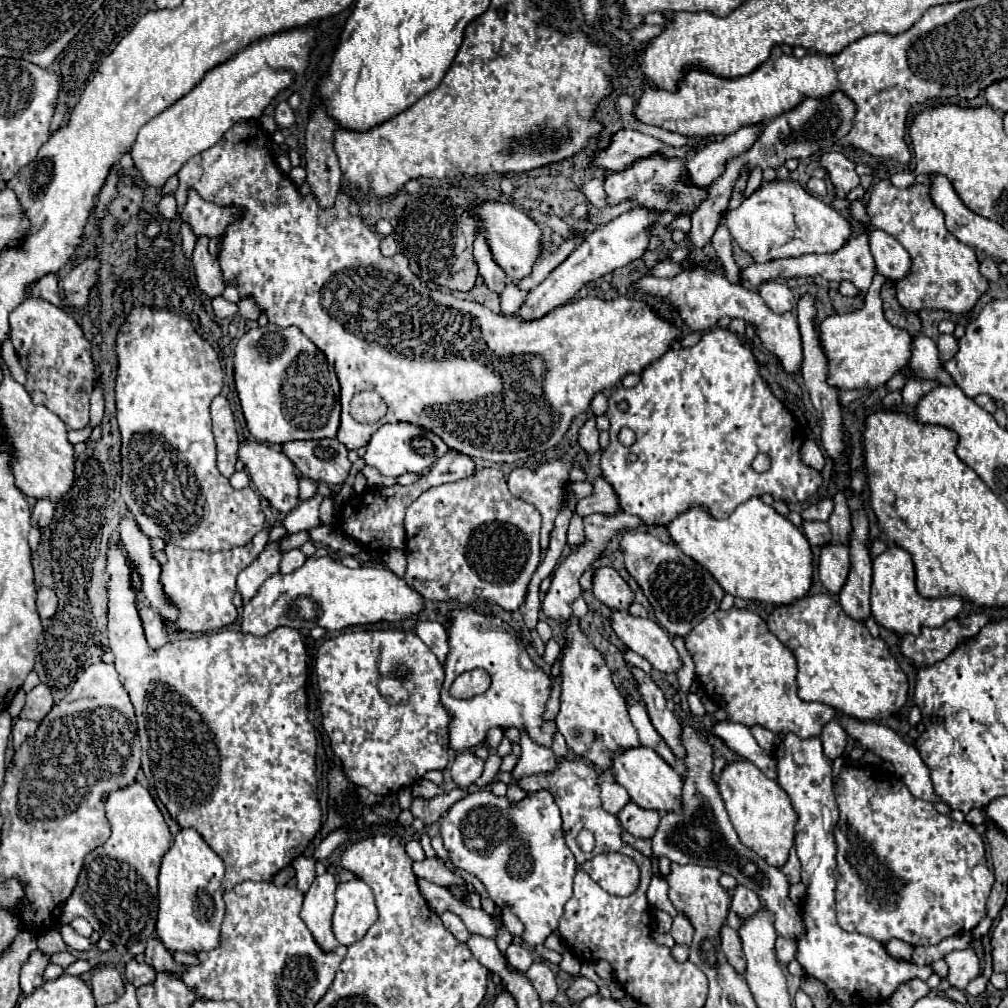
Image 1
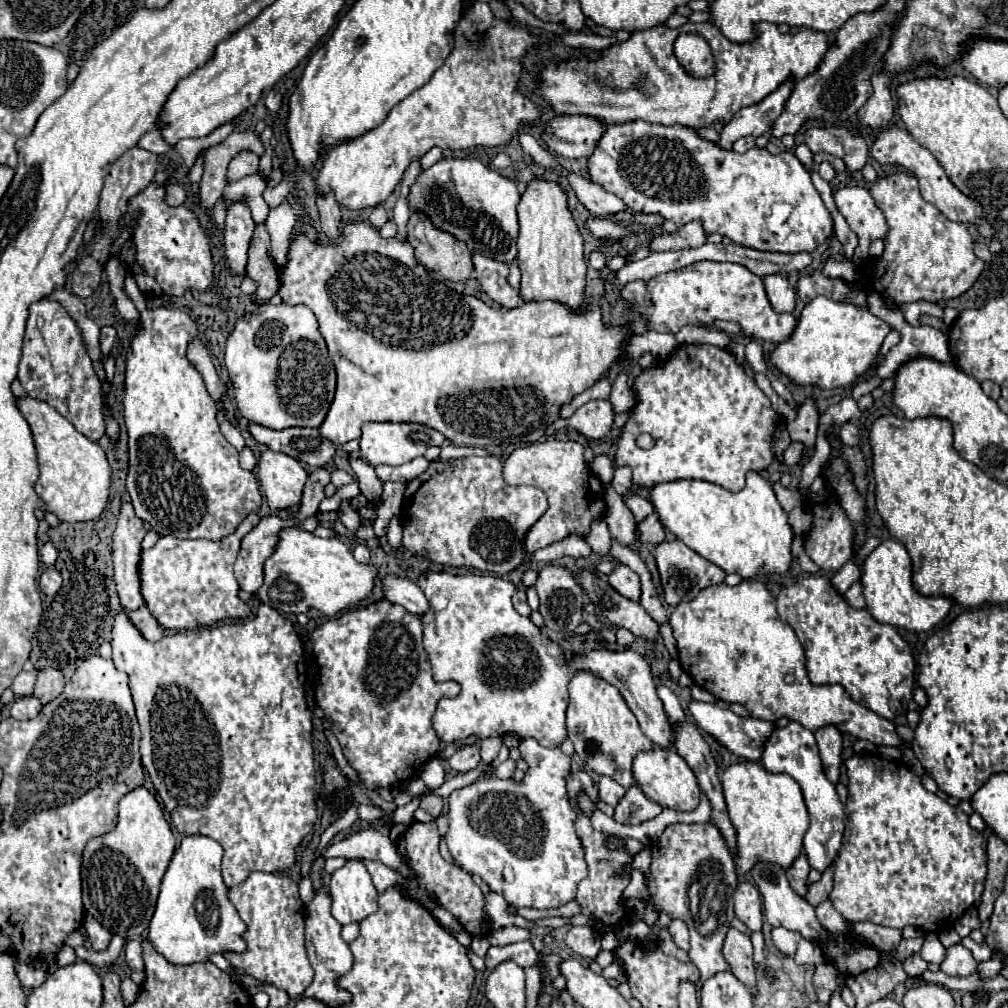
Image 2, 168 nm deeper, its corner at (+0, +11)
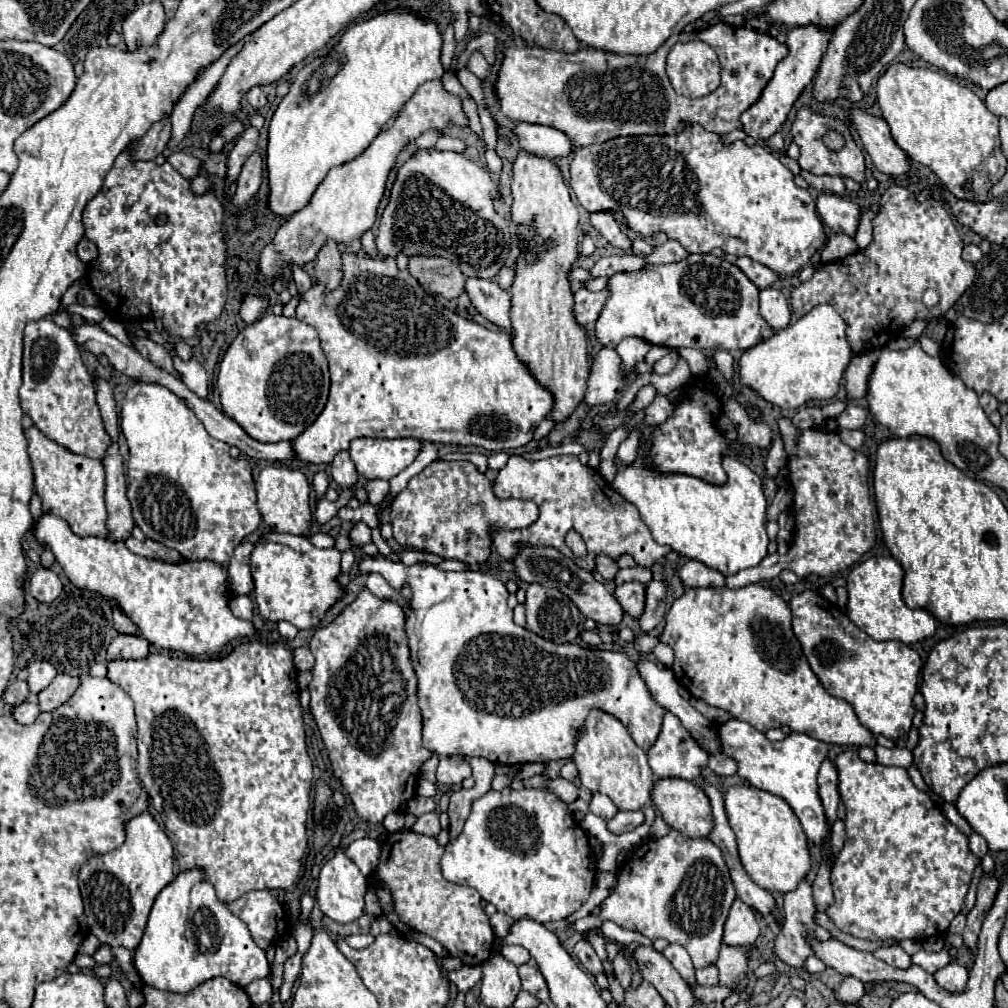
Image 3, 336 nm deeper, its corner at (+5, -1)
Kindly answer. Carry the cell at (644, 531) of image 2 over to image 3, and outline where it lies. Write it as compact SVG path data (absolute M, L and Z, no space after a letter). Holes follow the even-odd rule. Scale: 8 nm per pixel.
M513 454L503 470L499 470L493 484L497 498L521 498L533 500L539 506L539 520L523 530L499 530L493 534L493 544L503 560L515 560L521 548L551 546L571 558L579 568L595 570L595 554L607 554L617 560L621 554L631 554L639 566L649 568L655 562L663 562L671 552L669 546L661 546L653 540L647 524L641 520L637 508L617 494L595 468L583 466L577 456L551 456L545 460L525 460ZM577 530L587 544L587 556L575 556L565 544L565 534Z

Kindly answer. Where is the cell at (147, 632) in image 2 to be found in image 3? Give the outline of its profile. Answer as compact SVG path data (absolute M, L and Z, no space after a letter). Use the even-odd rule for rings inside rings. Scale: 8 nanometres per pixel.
M119 634L107 648L107 658L145 658L149 654L149 642L143 636Z

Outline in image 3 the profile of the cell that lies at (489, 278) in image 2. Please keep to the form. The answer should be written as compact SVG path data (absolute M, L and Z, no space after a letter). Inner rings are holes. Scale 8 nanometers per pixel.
M467 278L465 292L469 294L471 304L493 324L503 330L511 330L509 310L511 310L511 296L493 280L483 278Z

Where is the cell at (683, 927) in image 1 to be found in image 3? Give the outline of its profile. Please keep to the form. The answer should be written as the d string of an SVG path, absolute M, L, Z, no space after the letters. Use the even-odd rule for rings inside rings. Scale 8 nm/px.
M669 944L663 950L663 956L673 964L673 968L687 980L687 984L691 984L695 980L695 968L691 964L691 958L687 954L687 950L681 944Z

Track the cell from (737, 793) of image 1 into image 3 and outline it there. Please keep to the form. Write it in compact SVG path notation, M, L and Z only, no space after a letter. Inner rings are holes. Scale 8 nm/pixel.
M735 784L725 792L725 810L729 826L737 836L739 858L751 880L769 892L791 892L797 888L799 880L809 872L809 846L801 822L795 812L771 792L759 790L749 784ZM743 818L749 818L749 824L741 824ZM753 818L753 824L751 824Z

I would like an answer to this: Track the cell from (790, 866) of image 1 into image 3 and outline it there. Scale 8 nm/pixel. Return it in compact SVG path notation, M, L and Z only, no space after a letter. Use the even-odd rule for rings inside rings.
M805 878L795 890L783 894L783 910L785 922L775 938L773 952L787 966L803 966L805 958L813 954L805 940L805 934L815 932L819 940L827 940L831 936L829 930L817 926L813 920L815 904L811 896L811 884Z

